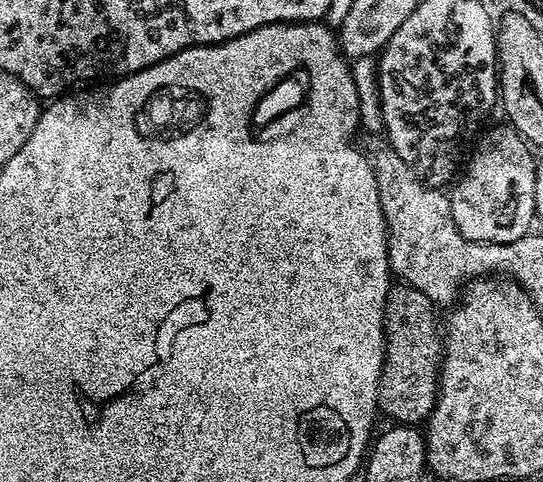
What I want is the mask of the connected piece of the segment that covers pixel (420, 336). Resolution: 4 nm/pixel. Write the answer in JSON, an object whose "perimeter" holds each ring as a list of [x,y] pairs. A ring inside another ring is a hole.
{"perimeter":[[[395,283],[386,298],[384,334],[386,349],[378,383],[378,412],[391,416],[399,425],[418,426],[429,417],[438,399],[438,374],[440,371],[440,320],[434,317],[436,305],[420,290],[410,284]]]}

